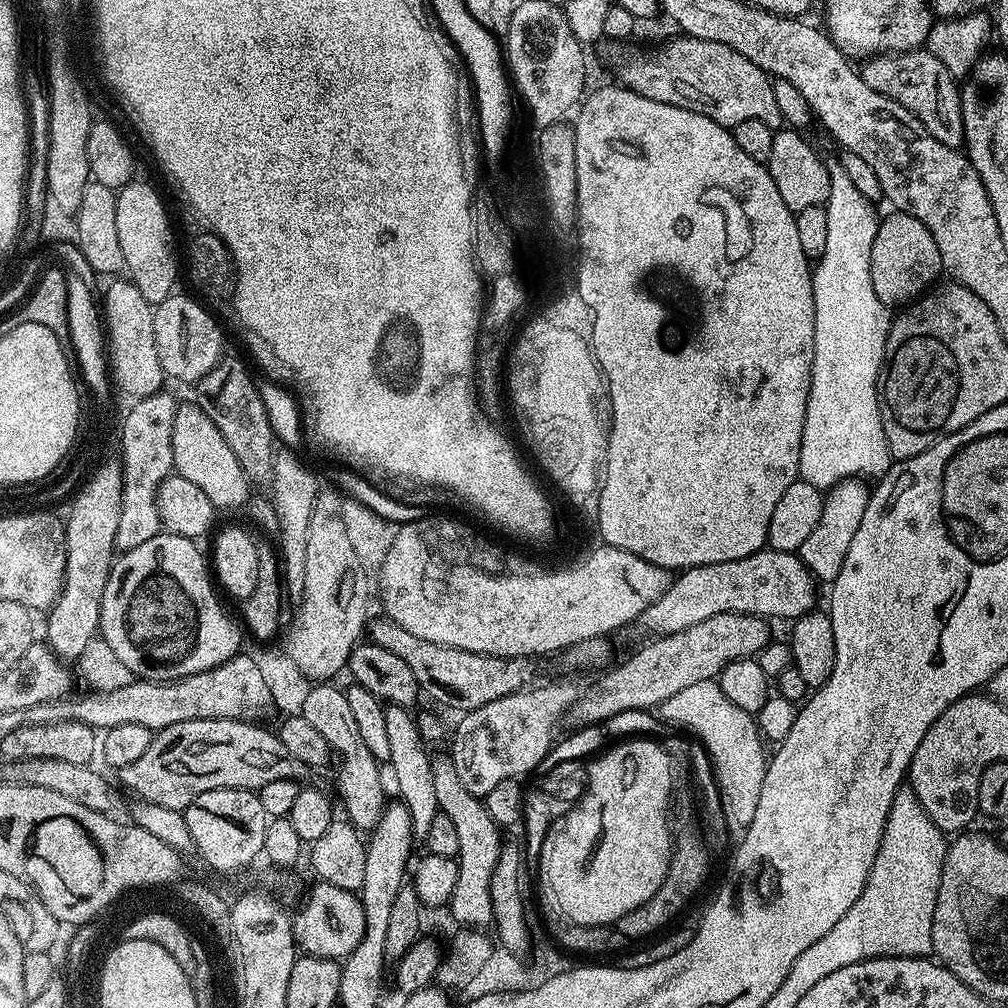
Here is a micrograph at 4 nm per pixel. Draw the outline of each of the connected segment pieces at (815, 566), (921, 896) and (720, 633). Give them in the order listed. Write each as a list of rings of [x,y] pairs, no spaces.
[[[849,478],[827,489],[822,506],[822,518],[818,518],[818,526],[814,526],[806,542],[802,542],[798,553],[800,561],[812,571],[817,581],[830,582],[838,578],[842,562],[846,562],[846,550],[850,550],[850,542],[862,523],[862,514],[866,514],[870,488],[864,484],[867,483],[863,479]]]
[[[901,786],[894,794],[882,842],[862,894],[826,935],[818,938],[810,950],[798,954],[798,962],[794,962],[783,991],[799,994],[842,966],[880,956],[931,957],[932,919],[945,851],[945,833],[934,826],[911,787]]]
[[[727,612],[714,614],[714,618],[706,618],[706,622],[698,622],[695,626],[686,626],[686,630],[678,630],[678,634],[649,639],[649,644],[642,645],[617,668],[609,667],[605,676],[581,691],[576,704],[568,711],[567,723],[572,723],[573,729],[603,725],[623,711],[655,709],[666,702],[666,698],[674,698],[678,690],[694,686],[694,682],[716,680],[730,662],[755,657],[762,646],[768,644],[768,624],[769,621],[763,616]]]

